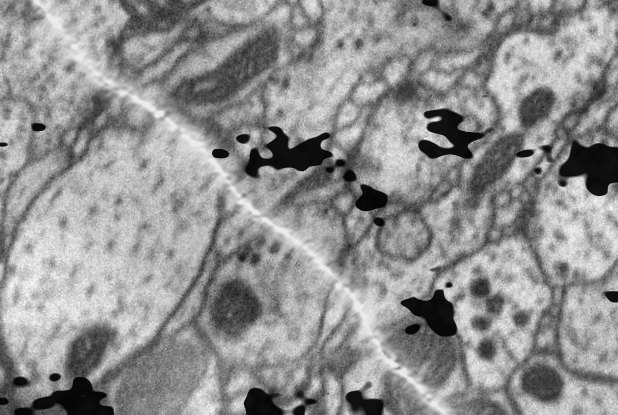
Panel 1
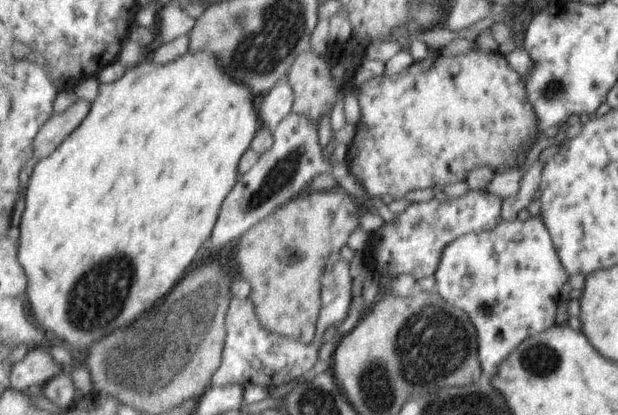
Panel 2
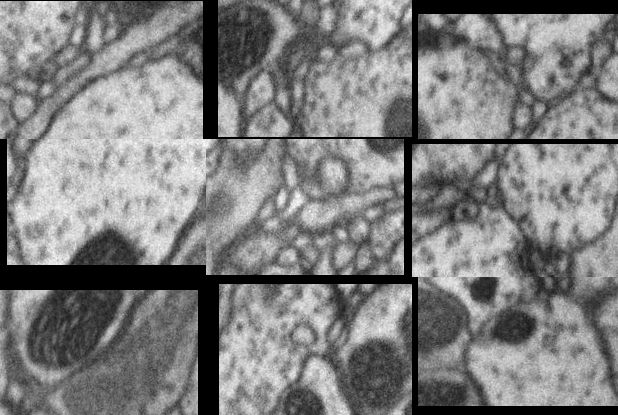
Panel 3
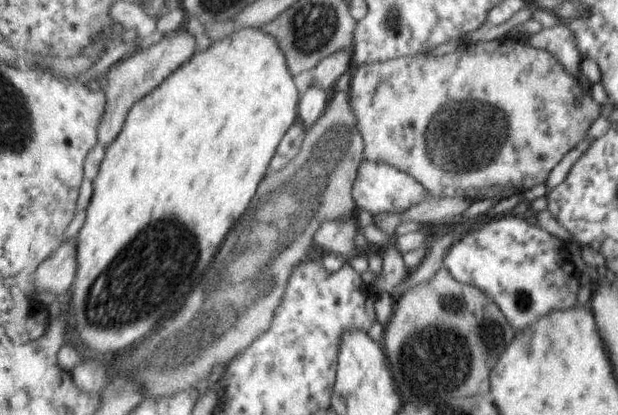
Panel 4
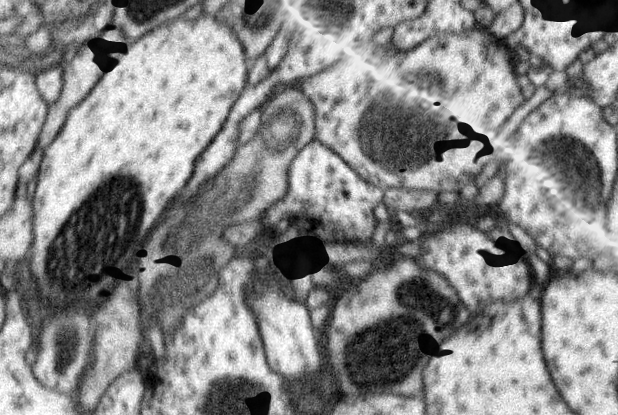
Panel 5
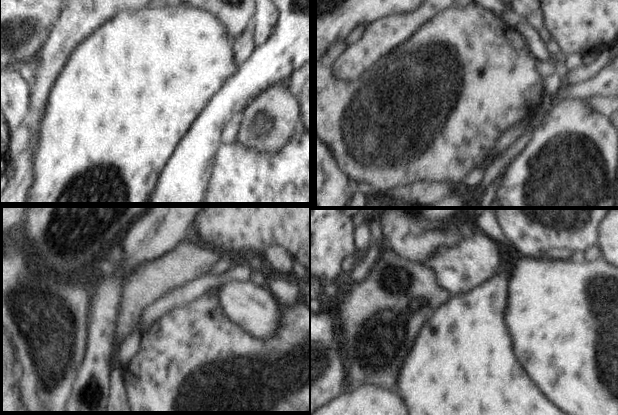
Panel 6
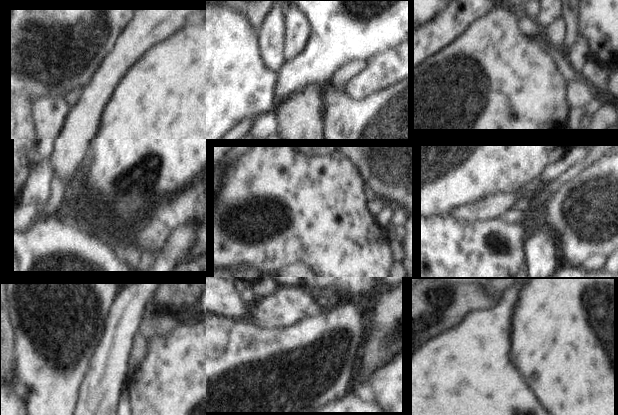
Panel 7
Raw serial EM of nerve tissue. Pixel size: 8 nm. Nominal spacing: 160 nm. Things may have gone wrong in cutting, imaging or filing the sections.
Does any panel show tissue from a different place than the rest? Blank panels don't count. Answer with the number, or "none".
none

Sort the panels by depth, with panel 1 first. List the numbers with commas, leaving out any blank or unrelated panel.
1, 2, 3, 4, 5, 6, 7

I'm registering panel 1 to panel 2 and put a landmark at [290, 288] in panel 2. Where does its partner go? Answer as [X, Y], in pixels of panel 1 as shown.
[283, 315]

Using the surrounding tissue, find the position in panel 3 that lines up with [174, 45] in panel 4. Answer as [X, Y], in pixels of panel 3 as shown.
[100, 52]

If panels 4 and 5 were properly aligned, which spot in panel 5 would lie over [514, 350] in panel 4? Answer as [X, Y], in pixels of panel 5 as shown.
[467, 345]

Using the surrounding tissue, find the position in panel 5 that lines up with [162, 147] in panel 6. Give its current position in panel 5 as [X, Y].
[184, 137]

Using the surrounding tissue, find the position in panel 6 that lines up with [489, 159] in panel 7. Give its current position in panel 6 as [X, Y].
[458, 129]

